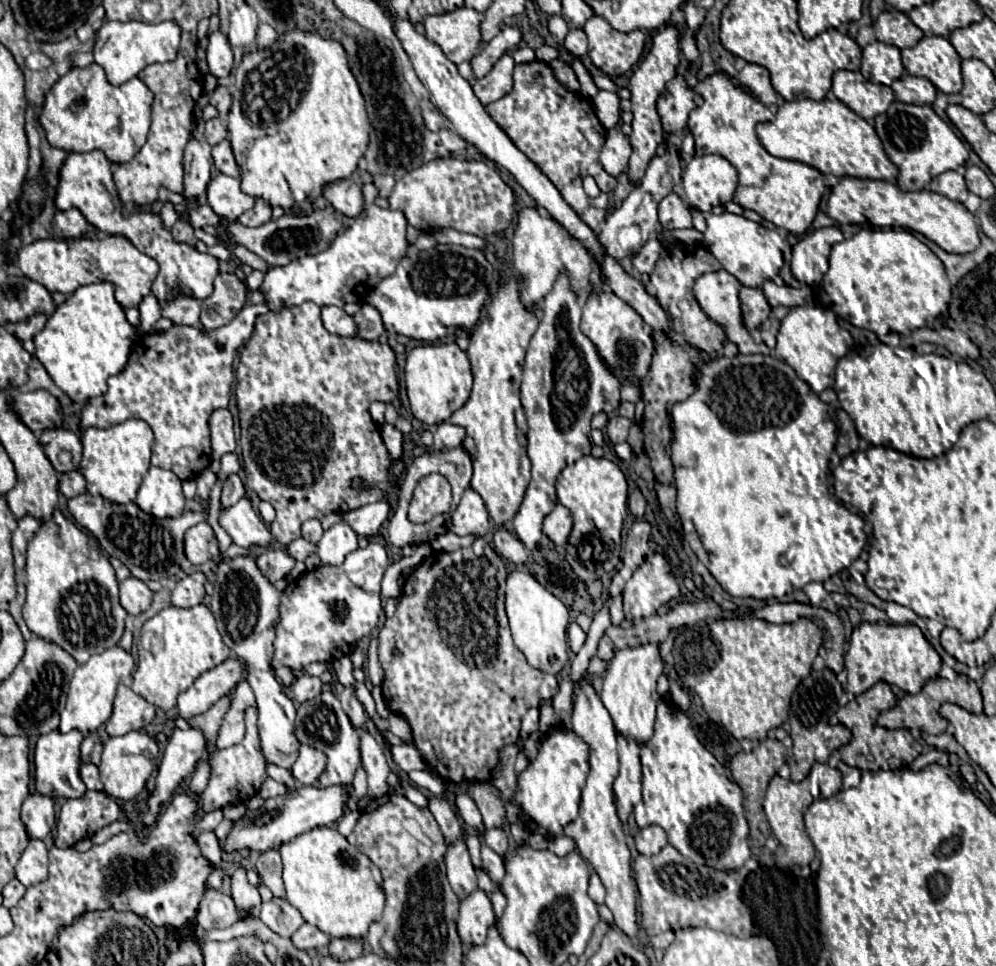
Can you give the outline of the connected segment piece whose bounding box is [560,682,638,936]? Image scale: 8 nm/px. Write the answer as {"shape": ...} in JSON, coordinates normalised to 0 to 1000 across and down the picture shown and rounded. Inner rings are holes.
{"shape":[[[586,706],[576,720],[576,737],[574,737],[574,756],[594,774],[592,783],[592,801],[588,814],[584,818],[582,845],[572,851],[562,865],[570,865],[578,872],[578,878],[584,888],[588,888],[596,901],[600,903],[606,919],[608,919],[608,938],[616,946],[618,959],[631,969],[639,969],[639,915],[635,911],[633,899],[633,880],[629,876],[629,863],[624,859],[624,851],[618,841],[616,828],[616,807],[620,803],[620,776],[618,776],[618,754],[616,747],[606,733],[602,718],[592,706]]]}

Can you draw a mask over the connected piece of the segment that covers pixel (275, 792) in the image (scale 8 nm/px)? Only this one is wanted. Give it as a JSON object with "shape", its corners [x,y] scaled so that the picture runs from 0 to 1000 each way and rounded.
{"shape":[[[267,805],[267,807],[263,810],[259,822],[261,822],[265,828],[269,828],[269,826],[283,824],[283,822],[287,822],[287,820],[293,820],[293,818],[295,818],[295,816],[289,816],[289,814],[285,814],[285,812],[281,812],[281,810],[273,807],[273,805]]]}

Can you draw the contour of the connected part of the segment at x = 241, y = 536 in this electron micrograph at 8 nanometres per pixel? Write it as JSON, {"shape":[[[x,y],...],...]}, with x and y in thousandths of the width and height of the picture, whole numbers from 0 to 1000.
{"shape":[[[243,516],[235,524],[223,526],[221,536],[219,536],[221,545],[229,551],[233,561],[243,567],[271,565],[273,553],[265,545],[263,536],[249,522],[251,522],[249,516]]]}

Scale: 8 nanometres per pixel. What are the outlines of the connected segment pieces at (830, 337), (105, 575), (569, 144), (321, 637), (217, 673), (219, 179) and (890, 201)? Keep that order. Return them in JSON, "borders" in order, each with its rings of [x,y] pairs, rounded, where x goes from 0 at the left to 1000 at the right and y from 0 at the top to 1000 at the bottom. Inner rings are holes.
{"borders":[[[[799,317],[791,323],[791,327],[783,335],[781,356],[779,356],[779,371],[791,375],[799,381],[799,387],[813,398],[813,402],[823,408],[827,402],[837,398],[837,379],[839,375],[852,364],[857,352],[852,343],[843,340],[839,333],[839,325],[831,319],[821,317]]],[[[60,526],[54,528],[50,538],[40,542],[40,549],[28,561],[26,611],[28,617],[22,636],[28,650],[36,658],[60,667],[68,677],[74,679],[78,687],[84,687],[88,679],[104,675],[104,671],[112,671],[120,665],[124,654],[124,640],[129,634],[118,623],[118,600],[114,596],[114,588],[110,586],[106,573],[90,561],[90,555],[82,551],[72,538],[68,538]]],[[[520,66],[516,70],[514,95],[490,108],[488,116],[558,195],[568,193],[570,186],[576,186],[578,182],[594,182],[608,201],[618,195],[618,184],[612,182],[600,168],[608,133],[602,128],[594,108],[584,97],[574,97],[558,85],[550,66]]],[[[371,561],[367,567],[351,571],[341,586],[321,586],[293,600],[283,617],[281,644],[277,646],[275,692],[289,689],[305,696],[313,685],[335,685],[351,677],[359,663],[373,656],[384,636],[382,602],[390,588],[386,563]]],[[[235,679],[221,689],[205,696],[187,716],[179,720],[181,741],[189,743],[209,735],[217,725],[233,718],[243,702],[243,685]]],[[[219,180],[209,190],[209,211],[227,228],[237,228],[241,222],[249,219],[255,213],[255,207],[255,203],[243,199],[239,184]]],[[[853,182],[845,184],[841,193],[832,199],[829,220],[844,233],[865,233],[868,230],[878,235],[910,236],[930,244],[954,263],[972,263],[984,255],[984,236],[980,224],[972,219],[968,211],[934,197],[908,199],[898,188],[890,186],[863,186]],[[845,199],[849,205],[845,205]]]]}

